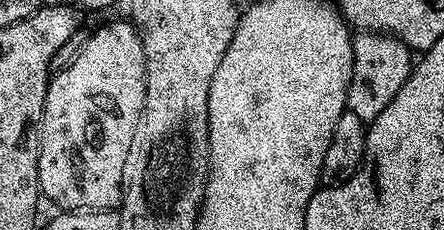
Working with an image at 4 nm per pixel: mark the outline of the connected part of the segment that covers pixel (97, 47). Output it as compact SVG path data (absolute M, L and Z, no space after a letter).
M128 19L113 20L102 28L91 31L85 37L85 44L69 61L64 69L58 71L50 79L49 89L45 95L45 105L41 111L41 123L39 125L39 147L37 149L37 182L39 192L53 204L58 204L61 210L113 210L120 205L121 193L125 183L125 163L127 154L131 150L133 136L137 132L137 123L141 121L141 112L145 109L145 55L141 45L141 34Z

